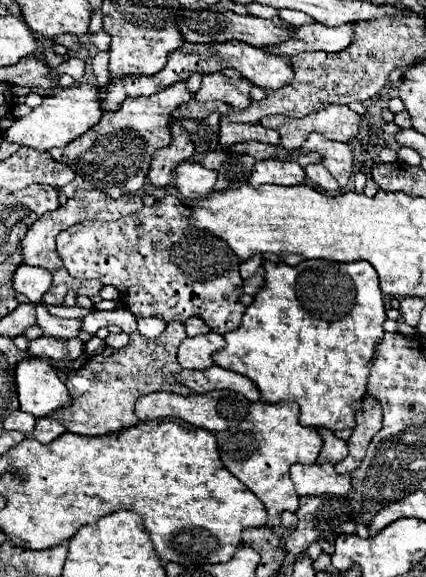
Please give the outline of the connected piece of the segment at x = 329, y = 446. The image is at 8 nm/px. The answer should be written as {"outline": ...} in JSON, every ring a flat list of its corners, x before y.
{"outline":[[320,429,320,435,324,439,324,447,322,447,316,463,334,463,334,465,340,463,348,455,346,441,338,439,334,435,334,431,328,431,328,429]]}

